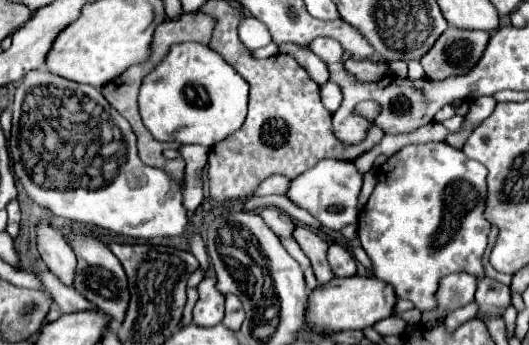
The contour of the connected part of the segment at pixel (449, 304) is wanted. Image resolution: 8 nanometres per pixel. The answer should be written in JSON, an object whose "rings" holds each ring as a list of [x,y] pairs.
{"rings":[[[466,272],[444,276],[436,290],[436,308],[422,312],[420,324],[424,328],[434,328],[434,326],[442,324],[450,312],[474,302],[474,292],[476,292],[474,276],[470,276]]]}

